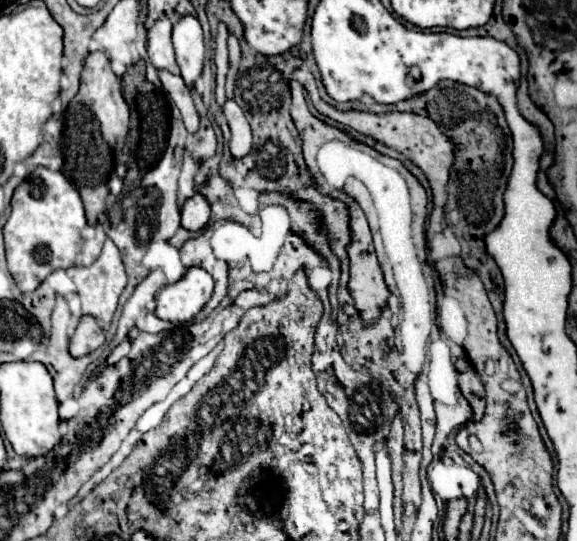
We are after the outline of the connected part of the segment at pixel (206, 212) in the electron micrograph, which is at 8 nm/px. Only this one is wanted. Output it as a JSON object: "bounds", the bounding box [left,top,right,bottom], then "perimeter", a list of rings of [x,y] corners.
{"bounds":[181,194,211,232],"perimeter":[[[195,194],[193,198],[189,198],[181,210],[181,226],[185,230],[191,232],[199,232],[209,224],[209,216],[211,216],[211,208],[207,204],[207,200],[199,194]]]}

